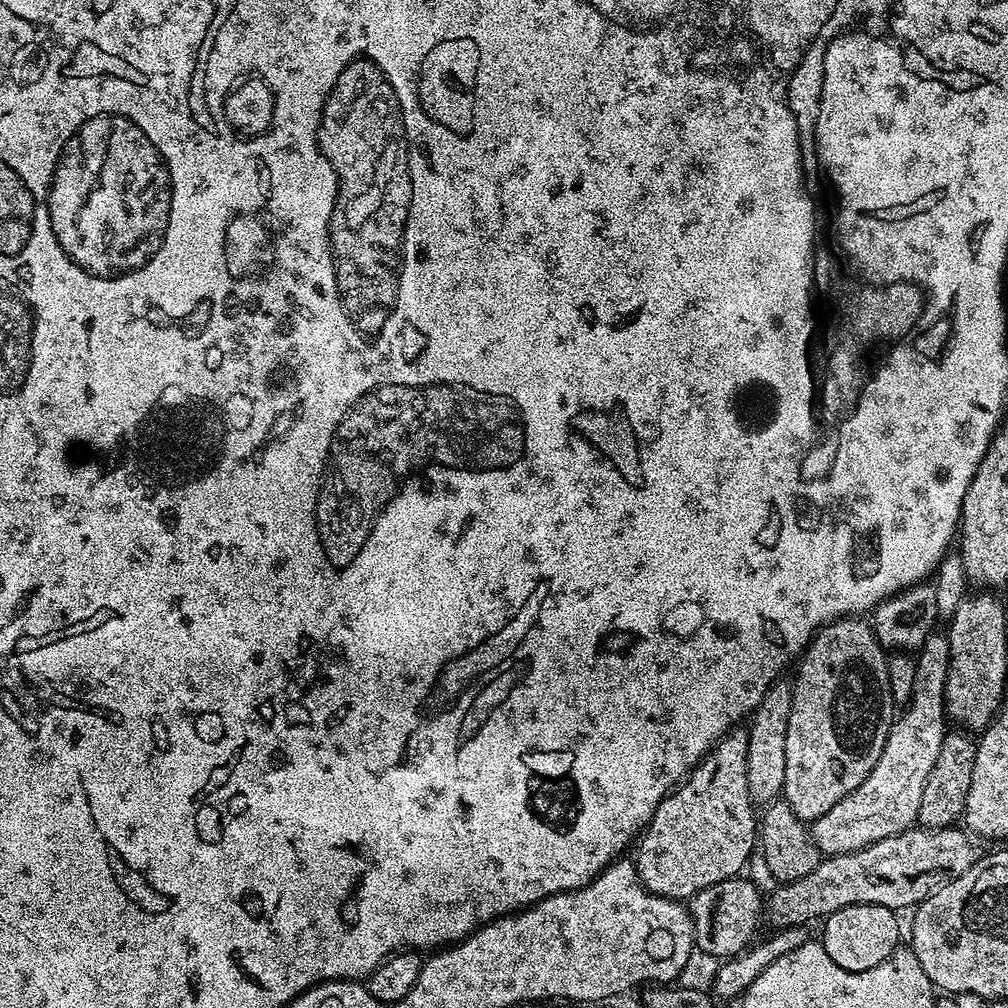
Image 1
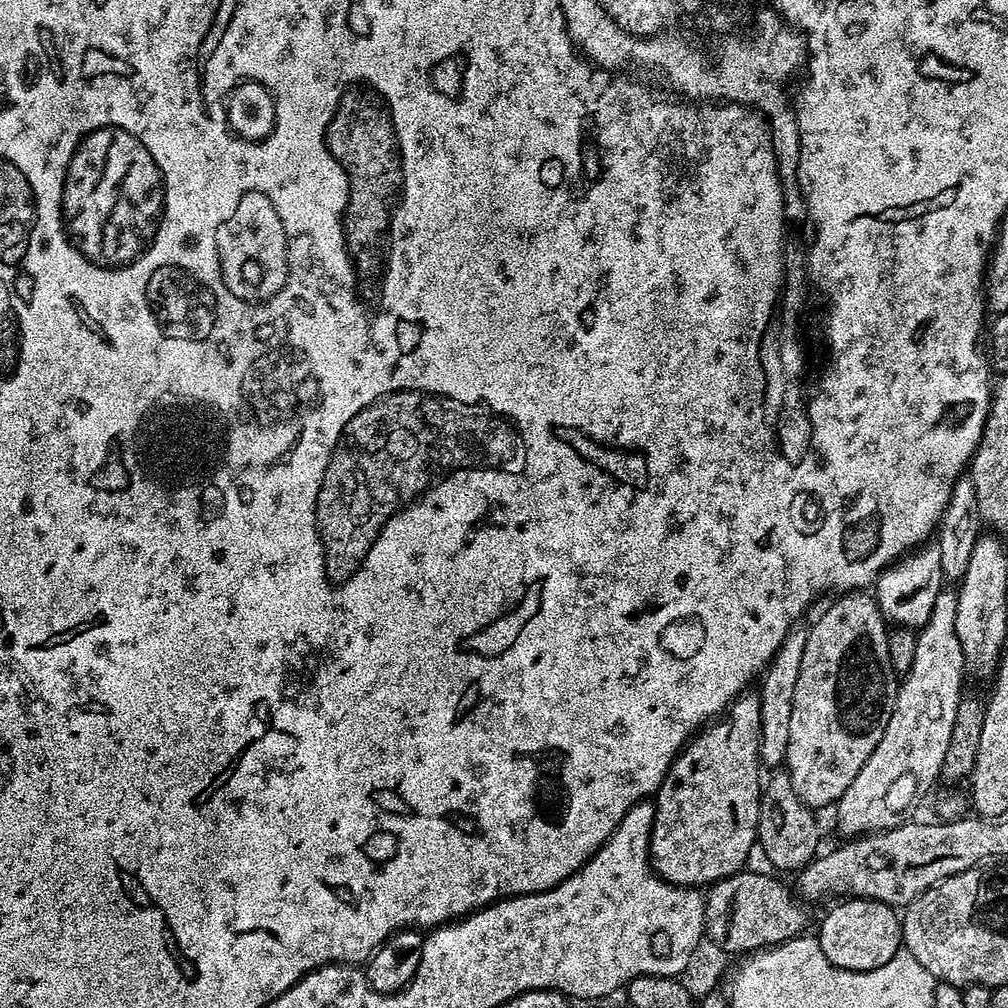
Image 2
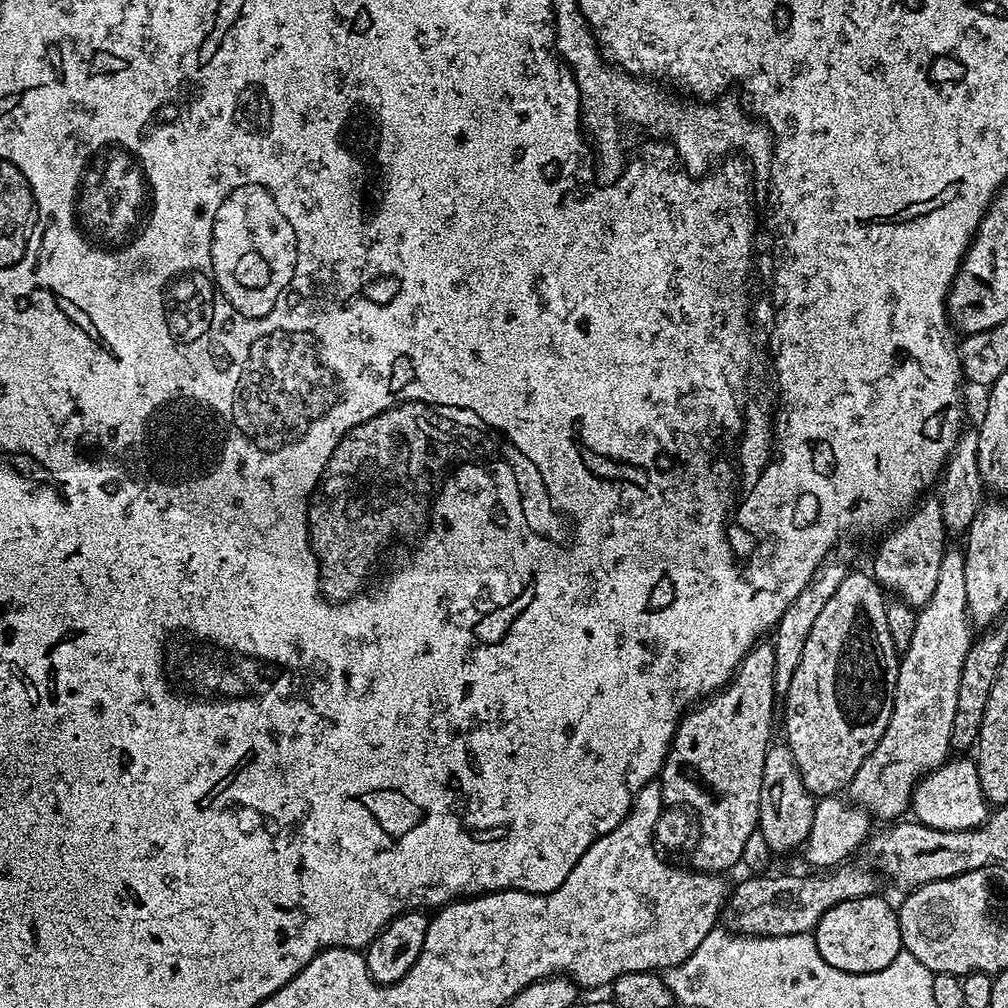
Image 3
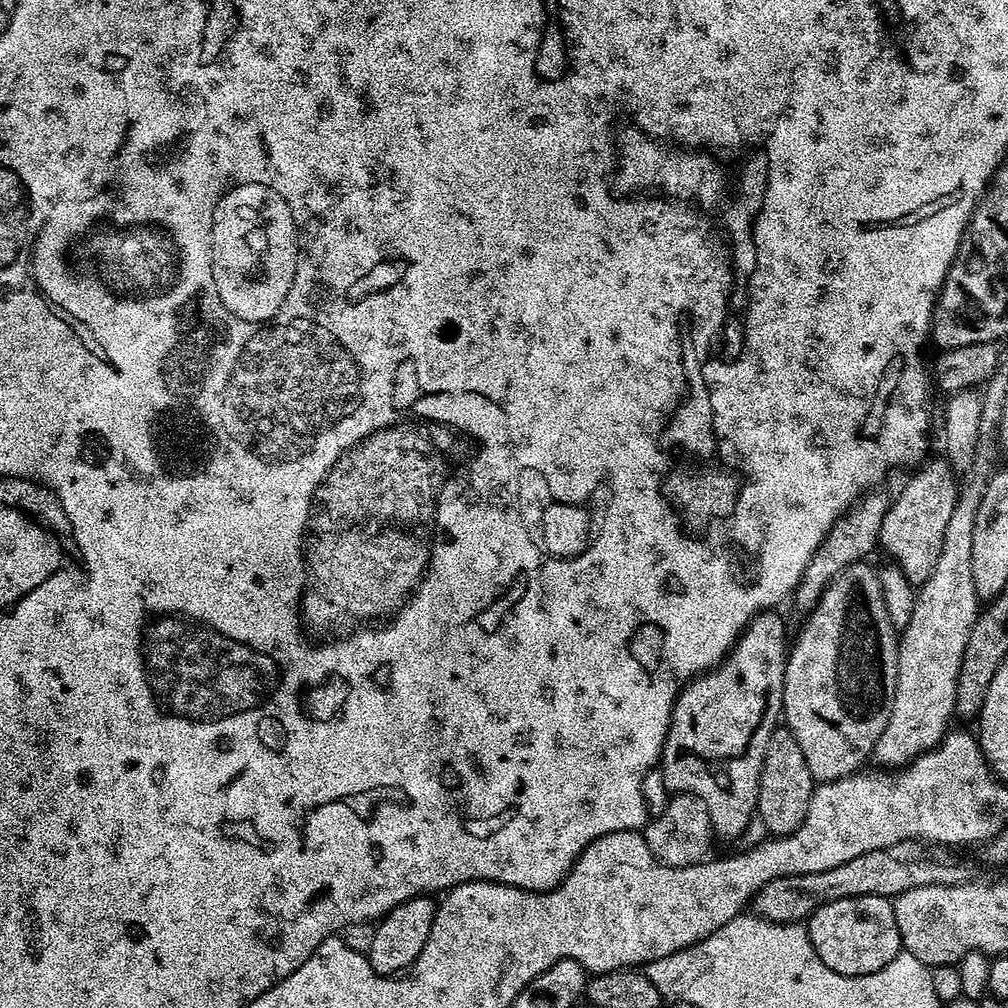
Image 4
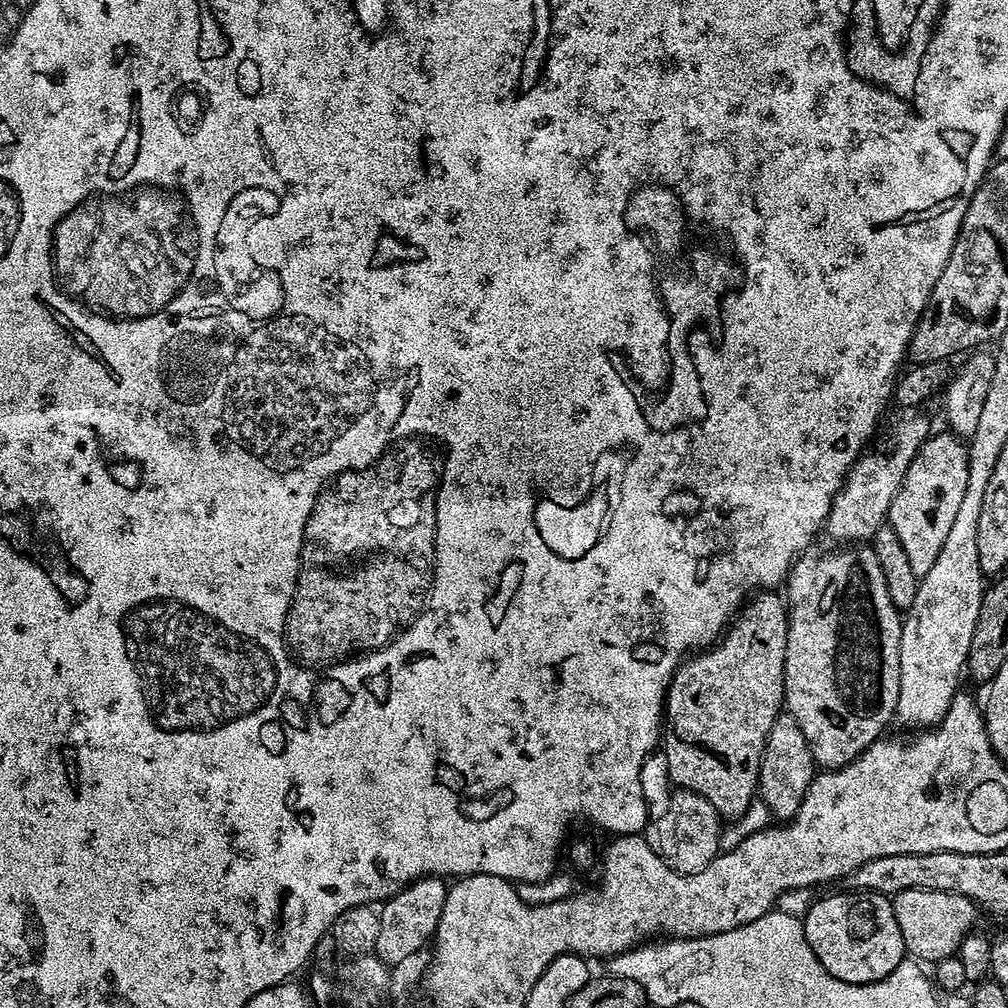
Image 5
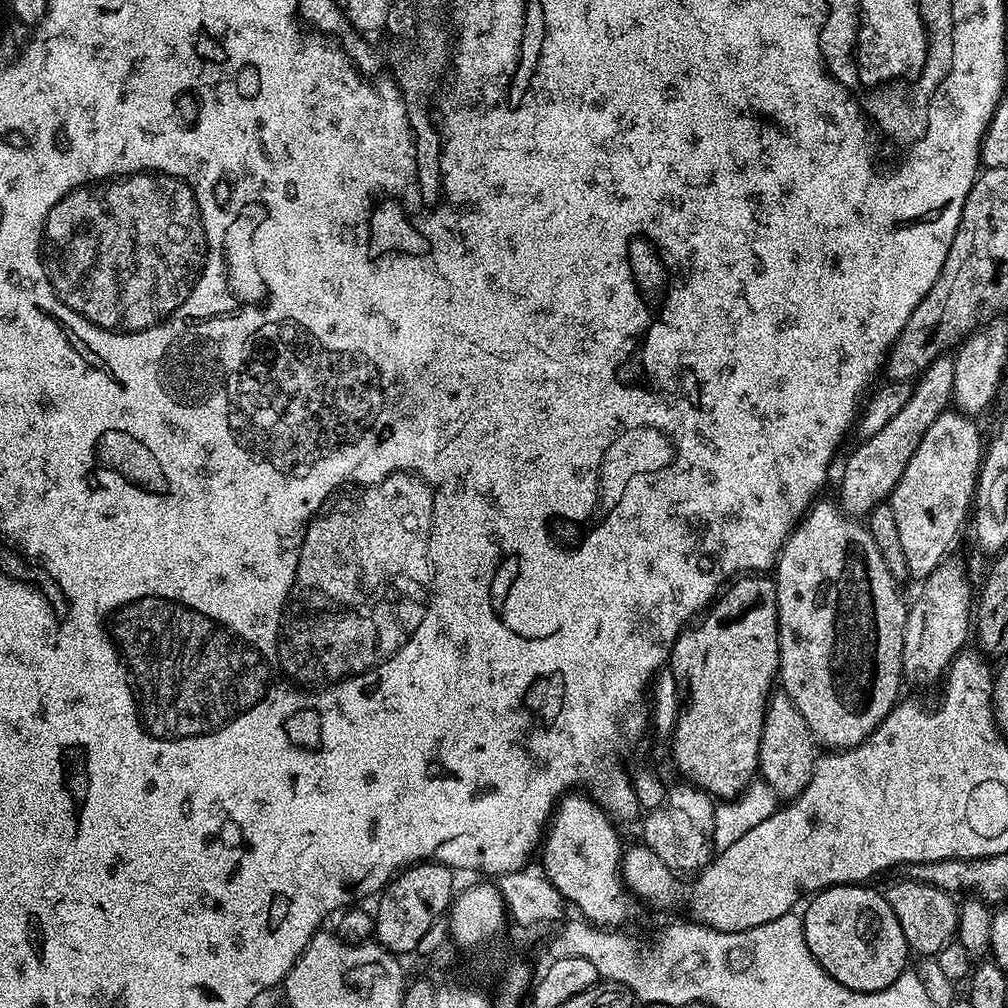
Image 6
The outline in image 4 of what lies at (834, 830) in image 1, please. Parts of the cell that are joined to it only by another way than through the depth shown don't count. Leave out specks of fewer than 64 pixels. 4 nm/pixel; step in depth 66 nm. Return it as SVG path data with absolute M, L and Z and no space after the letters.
M986 446L981 447L976 454L975 464L964 480L968 481L965 484L963 481L956 497L954 514L950 514L950 523L946 525L946 538L942 538L942 554L938 554L938 566L934 566L934 574L930 574L930 578L919 585L910 626L906 626L899 633L898 674L894 702L890 710L890 722L886 722L886 730L882 730L882 738L878 738L874 753L874 760L880 763L877 765L885 769L899 770L917 760L924 752L933 751L949 731L948 723L954 720L958 670L962 666L962 654L966 654L966 642L970 638L970 630L978 615L973 563L970 562L974 546L974 518L978 518L978 506L982 502L982 494L988 484L988 477L993 471L991 450Z

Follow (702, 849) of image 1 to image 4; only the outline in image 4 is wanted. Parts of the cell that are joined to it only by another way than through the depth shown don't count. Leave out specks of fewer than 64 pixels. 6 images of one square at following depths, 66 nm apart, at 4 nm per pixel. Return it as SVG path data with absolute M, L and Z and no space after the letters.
M776 610L759 612L748 624L748 627L740 633L740 639L736 641L736 645L724 657L722 663L717 664L712 671L705 672L685 684L684 688L677 695L676 705L672 707L672 721L666 734L664 752L660 756L658 772L664 775L664 780L662 780L663 787L667 788L669 793L695 796L699 799L709 812L709 820L712 823L713 833L719 838L721 836L724 840L735 841L746 830L748 823L757 815L756 799L758 798L758 790L760 789L762 762L766 758L766 746L770 742L770 734L774 734L774 730L782 720L782 713L784 711L784 666L786 657L790 651L790 635L788 636L787 630L784 629L784 620L778 613L779 611Z

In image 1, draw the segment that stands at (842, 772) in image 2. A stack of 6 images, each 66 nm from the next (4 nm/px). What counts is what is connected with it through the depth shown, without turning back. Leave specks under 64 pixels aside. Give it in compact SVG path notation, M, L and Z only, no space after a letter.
M845 618L824 625L804 649L799 664L786 729L786 782L782 799L800 820L811 822L866 782L866 774L874 770L874 762L878 762L878 754L882 754L882 746L892 729L894 705L886 649L878 642L867 619Z

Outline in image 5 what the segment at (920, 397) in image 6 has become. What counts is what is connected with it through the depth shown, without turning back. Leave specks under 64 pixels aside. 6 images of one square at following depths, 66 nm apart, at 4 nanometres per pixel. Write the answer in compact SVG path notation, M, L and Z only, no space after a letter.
M908 414L892 430L894 438L880 442L876 451L863 453L853 464L843 486L836 492L831 512L825 520L825 533L836 544L862 544L876 535L887 521L894 495L901 488L917 451L931 435L929 422L920 414Z

